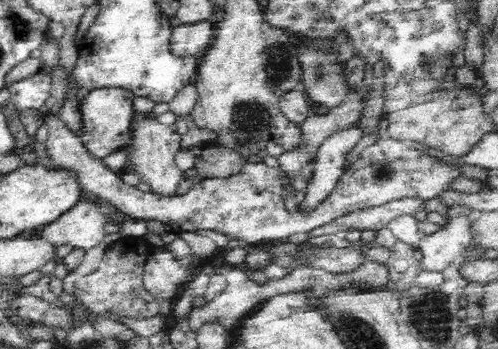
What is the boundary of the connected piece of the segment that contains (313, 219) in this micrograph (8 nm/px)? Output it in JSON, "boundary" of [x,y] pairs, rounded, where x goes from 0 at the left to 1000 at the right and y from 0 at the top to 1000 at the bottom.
{"boundary":[[[114,332],[90,338],[98,370],[88,418],[104,473],[149,487],[153,504],[161,510],[161,527],[167,530],[175,559],[221,573],[221,582],[233,585],[237,602],[249,610],[249,622],[319,633],[349,668],[359,662],[386,668],[396,659],[426,662],[510,702],[556,696],[556,691],[566,691],[590,670],[627,662],[627,656],[635,656],[705,605],[767,587],[779,582],[779,576],[827,564],[843,567],[851,576],[876,567],[884,544],[904,539],[904,524],[916,507],[928,504],[928,496],[916,481],[920,473],[926,479],[928,467],[892,467],[888,456],[867,450],[851,433],[819,418],[817,407],[807,404],[807,398],[785,393],[781,398],[759,398],[755,410],[735,421],[717,450],[717,458],[705,467],[685,501],[669,544],[645,579],[616,602],[578,605],[574,599],[574,587],[570,587],[572,570],[566,567],[566,553],[570,553],[566,510],[554,481],[536,476],[528,461],[512,467],[498,461],[492,467],[490,490],[456,510],[410,513],[402,524],[386,530],[371,556],[323,562],[305,547],[281,547],[277,536],[249,524],[241,510],[241,496],[217,484],[205,470],[201,456],[189,456],[171,433],[163,413],[161,390],[133,350],[127,350]]]}

